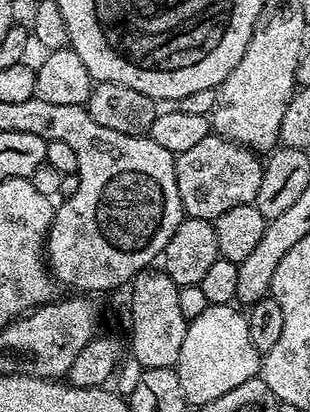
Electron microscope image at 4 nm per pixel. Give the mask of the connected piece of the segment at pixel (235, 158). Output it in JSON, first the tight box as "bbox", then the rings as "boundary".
{"bbox":[175,132,264,222],"boundary":[[[215,132],[208,134],[195,148],[175,155],[178,196],[185,215],[212,222],[222,216],[222,212],[230,212],[230,208],[253,205],[264,171],[264,162],[256,158],[259,158],[257,151],[248,150]]]}

